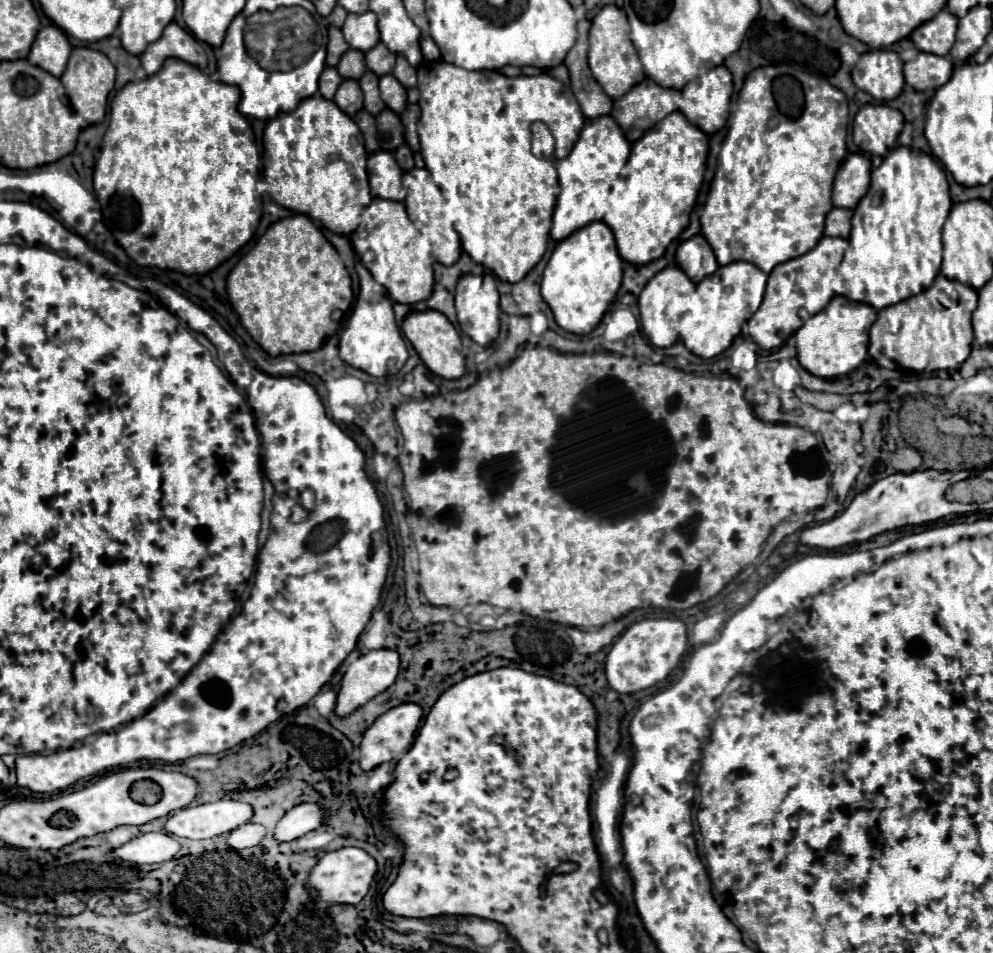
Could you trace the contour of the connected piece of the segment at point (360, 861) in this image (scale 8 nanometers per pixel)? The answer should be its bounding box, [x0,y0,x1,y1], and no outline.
[306,848,376,904]

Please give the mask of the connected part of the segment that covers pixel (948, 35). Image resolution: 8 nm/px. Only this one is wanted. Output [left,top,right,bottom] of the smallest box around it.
[910,10,958,56]

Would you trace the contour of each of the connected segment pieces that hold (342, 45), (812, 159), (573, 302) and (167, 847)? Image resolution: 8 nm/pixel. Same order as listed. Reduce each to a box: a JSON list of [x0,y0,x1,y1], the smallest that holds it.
[[326,26,350,66],[679,64,846,274],[542,222,622,336],[108,832,180,864]]

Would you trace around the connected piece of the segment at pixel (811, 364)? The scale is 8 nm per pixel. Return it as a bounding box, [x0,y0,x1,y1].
[794,296,876,378]

